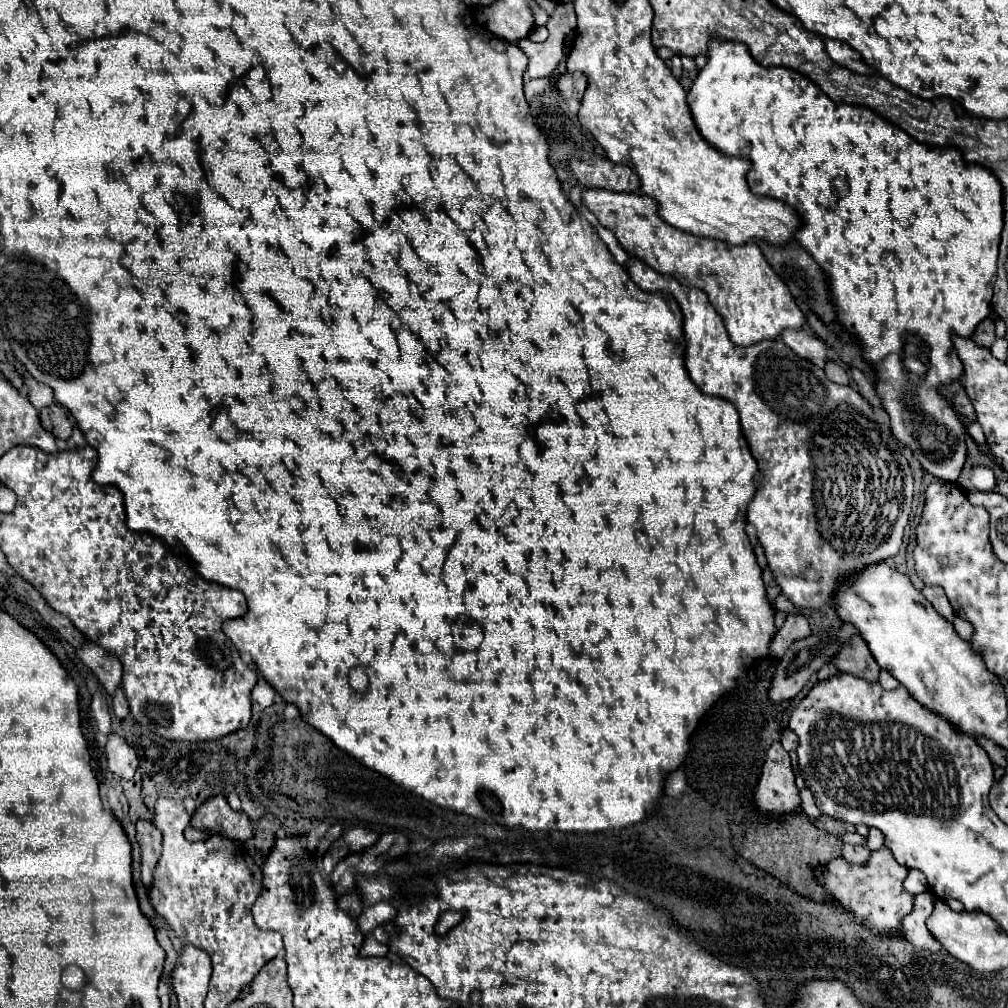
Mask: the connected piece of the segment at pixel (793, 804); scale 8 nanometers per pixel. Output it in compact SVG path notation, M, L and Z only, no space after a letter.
M773 742L767 750L767 758L755 786L753 804L761 814L773 816L787 816L801 810L801 796L795 786L791 760L781 742Z

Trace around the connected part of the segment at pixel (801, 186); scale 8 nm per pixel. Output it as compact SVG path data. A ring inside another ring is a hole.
M711 40L709 46L709 60L707 66L697 74L697 80L693 82L687 104L693 114L693 122L703 136L703 140L713 146L717 152L728 156L741 156L751 162L751 170L747 172L747 182L753 194L763 194L771 198L779 198L793 206L801 218L801 228L795 232L795 240L813 256L813 260L821 266L829 280L831 290L831 306L837 310L837 322L849 332L859 338L863 348L863 358L875 368L877 384L875 392L881 398L883 410L891 418L891 432L899 440L899 446L909 446L911 454L925 472L933 474L941 480L957 480L961 474L967 446L965 442L965 422L963 416L957 412L955 404L941 394L939 386L947 386L951 382L959 382L963 378L963 364L953 354L953 334L971 338L977 324L985 320L991 312L991 294L993 284L997 278L997 250L999 250L999 236L1001 236L1001 184L993 178L991 170L985 170L983 166L977 166L973 162L965 162L961 158L959 150L953 150L951 146L939 148L939 146L925 146L909 134L905 134L899 126L893 126L891 122L885 122L879 114L873 114L871 110L865 110L865 106L845 106L833 102L829 96L823 94L823 90L813 84L809 78L801 76L799 72L793 72L789 68L763 68L759 66L751 54L747 52L747 46L741 42L723 42L723 40Z

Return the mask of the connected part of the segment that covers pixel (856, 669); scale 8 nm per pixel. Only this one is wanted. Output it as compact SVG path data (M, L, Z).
M861 636L851 638L841 652L837 652L837 658L833 660L833 664L837 664L837 668L841 672L853 674L857 678L869 680L869 682L877 682L879 678L879 664L875 662L867 642Z

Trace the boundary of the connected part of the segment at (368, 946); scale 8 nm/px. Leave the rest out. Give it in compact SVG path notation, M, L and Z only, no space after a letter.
M368 935L364 939L364 943L360 950L362 957L381 957L388 953L389 949L387 945L379 943L371 935Z

